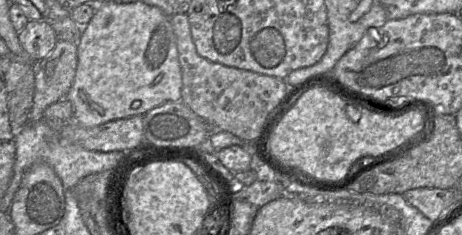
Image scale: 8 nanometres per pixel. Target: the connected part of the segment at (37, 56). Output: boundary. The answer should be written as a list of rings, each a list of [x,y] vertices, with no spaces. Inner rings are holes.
[[[29,21],[18,33],[23,49],[34,62],[41,61],[52,52],[57,37],[49,22]]]

